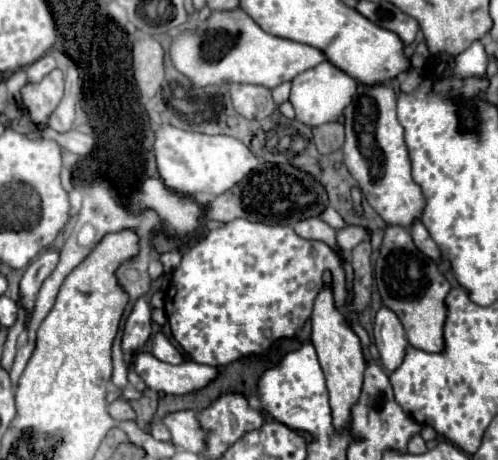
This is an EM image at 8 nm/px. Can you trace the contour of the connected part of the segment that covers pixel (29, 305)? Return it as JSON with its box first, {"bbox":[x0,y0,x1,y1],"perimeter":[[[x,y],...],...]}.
{"bbox":[21,250,59,314],"perimeter":[[[45,250],[41,256],[37,256],[27,268],[25,268],[25,274],[23,274],[23,280],[21,280],[21,300],[23,300],[23,306],[27,308],[27,312],[31,314],[33,306],[35,306],[35,296],[37,296],[37,290],[39,286],[43,284],[43,280],[55,270],[59,262],[59,252],[57,250]]]}

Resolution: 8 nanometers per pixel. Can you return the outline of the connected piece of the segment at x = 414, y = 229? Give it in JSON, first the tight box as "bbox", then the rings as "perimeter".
{"bbox":[411,220,441,262],"perimeter":[[[419,220],[413,222],[413,226],[411,226],[411,236],[413,236],[415,246],[417,246],[425,256],[429,256],[431,260],[439,262],[439,256],[441,256],[441,254],[439,254],[439,248],[437,248],[437,244],[431,240],[427,228],[425,228]]]}

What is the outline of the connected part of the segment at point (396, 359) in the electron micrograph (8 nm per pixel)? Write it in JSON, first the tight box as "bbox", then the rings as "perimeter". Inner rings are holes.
{"bbox":[373,308,407,372],"perimeter":[[[381,308],[375,318],[373,336],[375,336],[375,344],[379,348],[379,354],[381,354],[383,368],[387,372],[395,372],[395,368],[399,368],[399,364],[403,362],[405,350],[407,350],[405,330],[403,330],[397,314],[391,312],[389,308]]]}

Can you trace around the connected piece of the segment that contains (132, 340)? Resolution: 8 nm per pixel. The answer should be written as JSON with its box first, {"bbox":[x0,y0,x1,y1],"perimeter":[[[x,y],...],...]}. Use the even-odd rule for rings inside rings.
{"bbox":[123,298,151,350],"perimeter":[[[139,298],[123,326],[123,350],[139,350],[151,336],[151,306],[145,298]]]}

